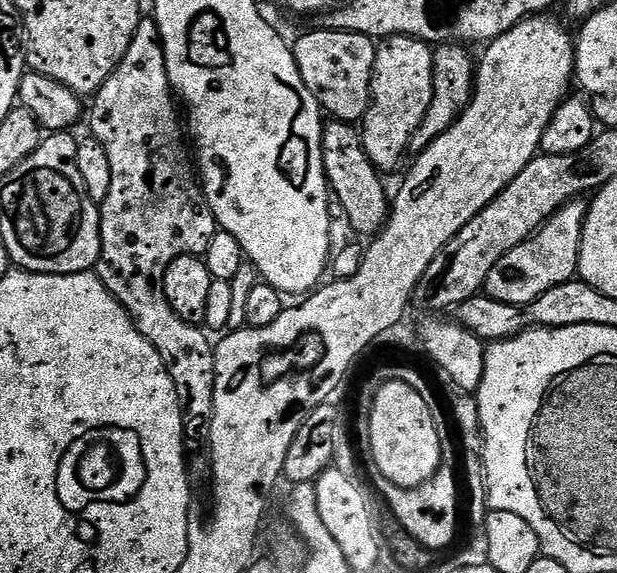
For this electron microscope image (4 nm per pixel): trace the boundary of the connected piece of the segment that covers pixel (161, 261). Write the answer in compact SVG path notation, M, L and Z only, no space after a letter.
M141 18L138 29L130 41L130 49L122 61L110 73L110 77L96 90L92 103L91 138L96 139L110 156L110 193L106 201L99 204L100 209L100 262L96 264L95 274L100 276L102 285L126 309L134 321L138 333L158 349L158 357L174 381L178 393L180 411L184 414L184 450L205 450L208 434L212 428L214 413L214 381L216 380L216 352L209 332L203 326L187 323L170 309L166 301L164 278L170 261L183 255L204 256L210 245L210 237L218 230L218 224L207 199L194 163L188 160L188 151L184 148L186 131L182 126L182 115L176 112L178 99L172 90L172 83L166 73L164 43L160 39L160 30L155 18Z

